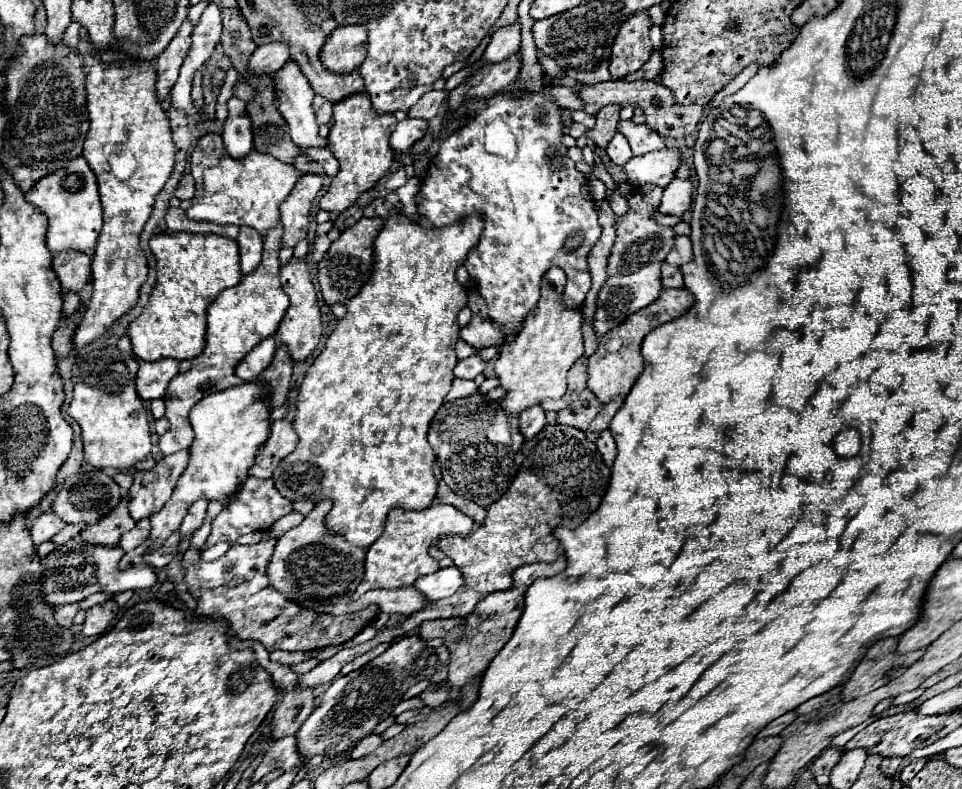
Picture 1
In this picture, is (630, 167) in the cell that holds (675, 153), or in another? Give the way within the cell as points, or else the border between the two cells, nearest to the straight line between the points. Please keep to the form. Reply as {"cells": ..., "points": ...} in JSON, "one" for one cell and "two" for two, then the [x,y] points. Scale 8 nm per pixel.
{"cells":"one","points":[[653,168]]}

